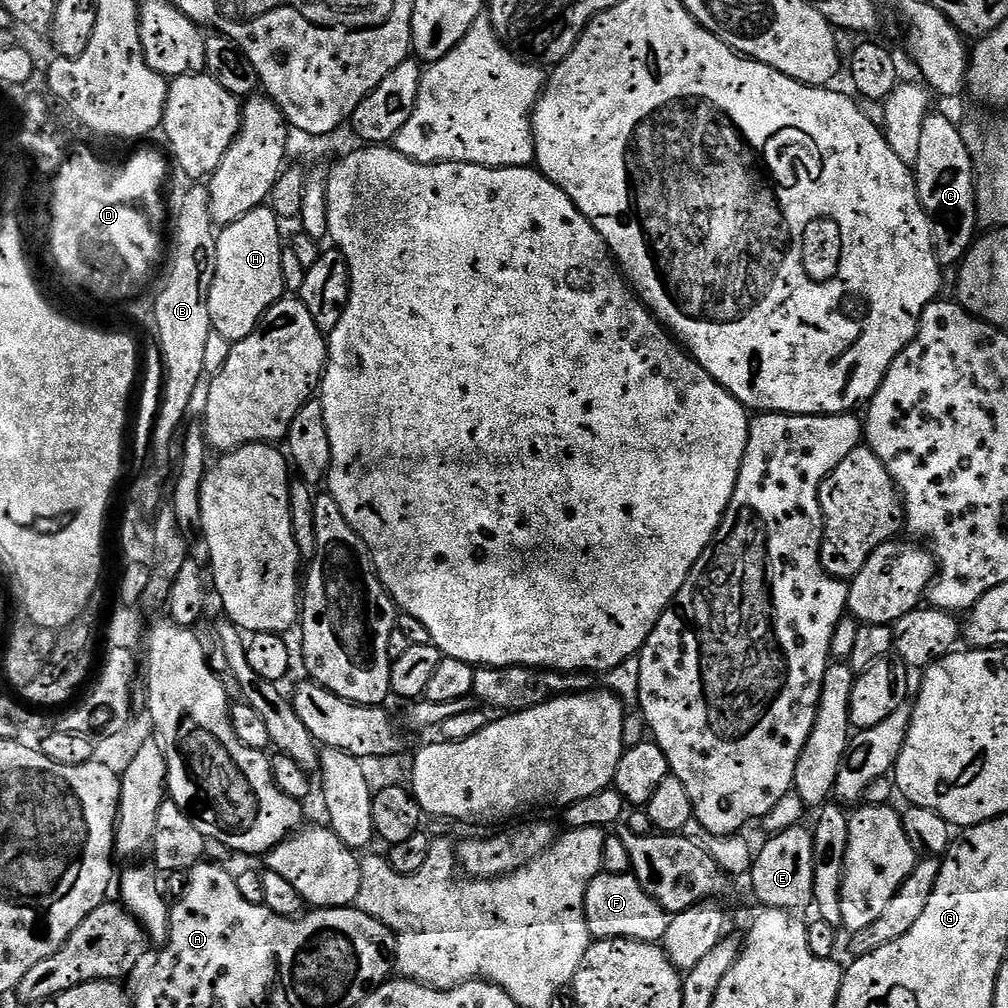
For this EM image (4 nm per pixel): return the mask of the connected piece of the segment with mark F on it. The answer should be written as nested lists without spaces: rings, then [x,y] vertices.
[[[631,874],[622,876],[598,875],[590,882],[590,886],[586,890],[586,922],[588,923],[588,934],[589,937],[595,938],[596,940],[646,940],[649,942],[660,942],[663,941],[666,930],[668,929],[669,919],[669,913],[664,912],[662,906],[658,906],[658,902],[654,902],[654,898],[650,898],[650,894],[646,894],[646,890],[642,890],[642,886],[637,882],[636,877]]]

